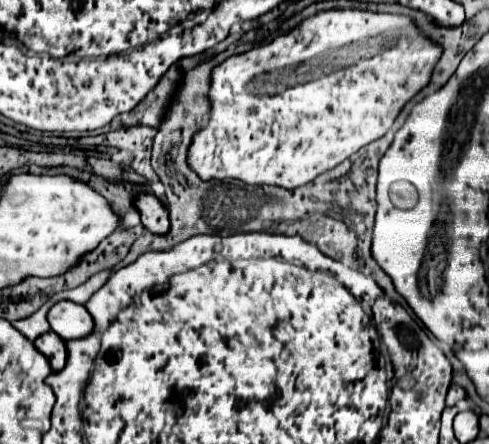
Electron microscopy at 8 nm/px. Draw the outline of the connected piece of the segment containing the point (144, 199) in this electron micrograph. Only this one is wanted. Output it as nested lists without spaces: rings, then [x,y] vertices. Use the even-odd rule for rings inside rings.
[[[142,194],[136,198],[134,202],[140,210],[140,216],[142,216],[142,224],[148,232],[152,234],[158,234],[158,236],[164,236],[168,230],[170,230],[170,222],[168,222],[168,210],[162,206],[162,202],[152,196],[152,194]]]

